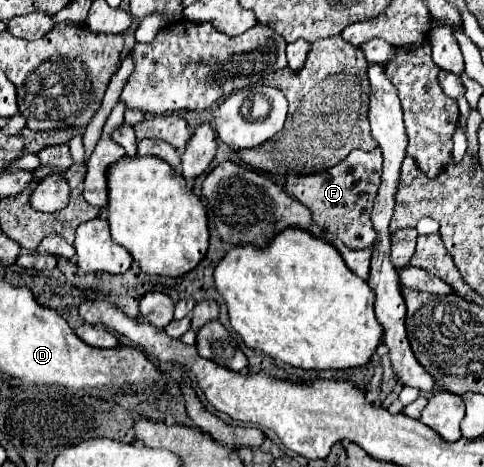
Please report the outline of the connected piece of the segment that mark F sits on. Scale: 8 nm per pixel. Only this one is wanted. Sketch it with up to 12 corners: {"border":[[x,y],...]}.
{"border":[[381,150],[287,176],[285,190],[347,248],[371,248]]}

